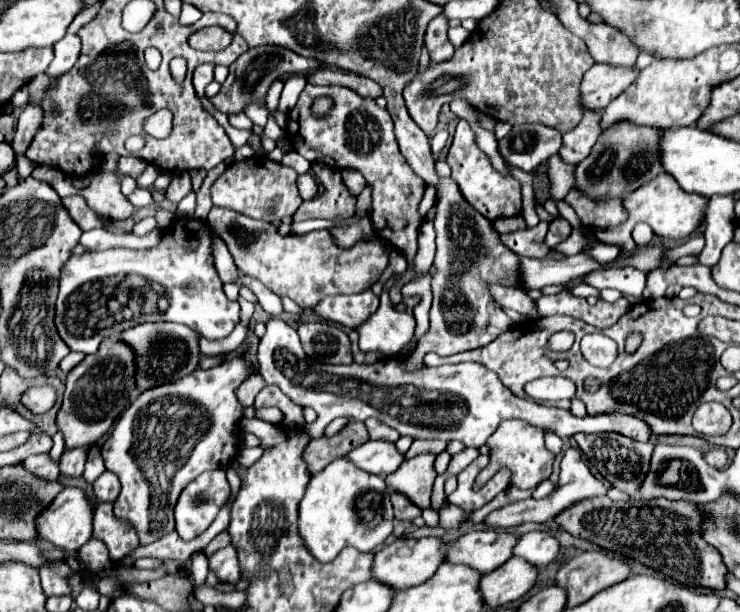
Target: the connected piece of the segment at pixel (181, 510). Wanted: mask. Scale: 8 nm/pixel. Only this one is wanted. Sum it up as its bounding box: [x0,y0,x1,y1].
[175,471,231,541]

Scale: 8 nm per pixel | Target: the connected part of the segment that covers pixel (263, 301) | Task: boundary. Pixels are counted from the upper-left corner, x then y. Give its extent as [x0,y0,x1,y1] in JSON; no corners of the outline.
[237,273,283,315]

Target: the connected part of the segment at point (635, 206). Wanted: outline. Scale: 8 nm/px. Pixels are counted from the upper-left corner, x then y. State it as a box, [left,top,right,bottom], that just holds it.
[597,173,709,255]

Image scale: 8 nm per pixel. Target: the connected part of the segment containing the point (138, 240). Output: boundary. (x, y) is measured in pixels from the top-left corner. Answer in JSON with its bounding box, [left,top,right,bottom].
[81,229,161,251]

